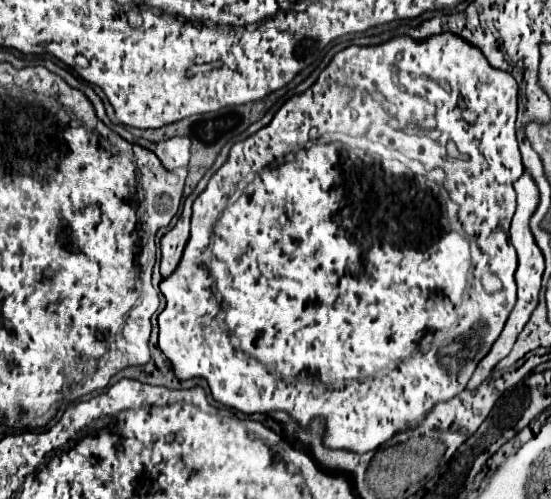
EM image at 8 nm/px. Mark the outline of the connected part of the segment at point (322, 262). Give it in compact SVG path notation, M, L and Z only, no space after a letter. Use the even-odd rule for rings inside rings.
M402 36L402 38L394 38L380 46L352 45L346 50L338 52L333 57L332 64L322 70L320 78L316 80L316 84L312 88L308 88L300 96L290 98L276 112L274 120L268 126L264 126L254 136L250 136L246 142L240 142L230 150L226 162L210 178L206 190L200 196L196 196L196 200L192 204L190 238L184 248L178 272L174 272L174 276L170 280L160 282L160 290L166 298L166 308L158 316L158 326L160 326L158 346L166 354L166 358L172 362L174 374L180 380L204 378L208 382L216 402L236 408L236 410L242 410L246 414L282 410L282 412L290 412L290 416L294 416L304 428L310 424L310 420L314 416L324 416L326 418L324 444L328 448L354 450L354 452L370 452L370 450L378 448L388 438L392 438L396 432L418 424L426 416L426 412L430 412L430 408L434 404L446 402L446 400L450 400L450 396L456 396L458 392L462 392L466 388L468 380L472 378L476 366L480 364L480 360L488 354L486 348L482 348L482 352L478 352L478 356L470 356L470 364L462 364L462 368L458 368L458 372L446 372L446 368L442 368L442 364L438 364L438 352L434 352L434 344L438 344L438 340L446 340L446 334L450 334L448 330L450 328L454 330L454 326L460 328L458 336L454 336L454 338L462 340L462 320L470 318L474 312L484 314L484 318L492 318L492 322L500 322L500 318L502 318L502 328L504 328L506 318L512 312L512 302L516 302L514 268L516 268L518 260L516 260L514 246L508 242L510 220L516 212L514 182L524 172L524 168L520 168L522 158L520 158L516 128L514 128L516 94L518 94L518 84L512 78L512 74L490 68L490 64L486 64L486 58L482 56L482 52L478 52L478 48L470 48L470 44L466 44L464 40L458 40L458 36L434 36L434 40L424 40L424 42L414 42L406 36ZM398 54L402 54L400 60L396 60ZM422 115L436 118L436 130L440 130L440 142L434 142L430 138L430 132L420 126L420 122L426 118ZM320 136L324 136L325 142L335 146L316 144L310 150L304 150L308 142L314 142ZM448 140L452 140L456 144L458 152L464 154L466 160L448 158L448 154L446 154ZM342 148L367 148L367 157L372 157L372 161L366 164L362 164L360 160L350 162L348 158L342 156ZM288 154L296 154L294 162L280 166L280 162L284 162ZM436 169L444 170L442 188L446 192L446 200L442 198L440 188L432 187L436 181L432 180L430 176L436 178L434 173ZM232 194L242 194L242 196L234 204L227 204L228 198ZM451 208L456 208L456 212L458 208L457 215L462 224L460 231L448 232L440 224L438 216L446 213L446 209L449 209L447 214L452 213ZM458 232L469 237L470 256L468 256L468 242L464 242L462 236L458 236Z

